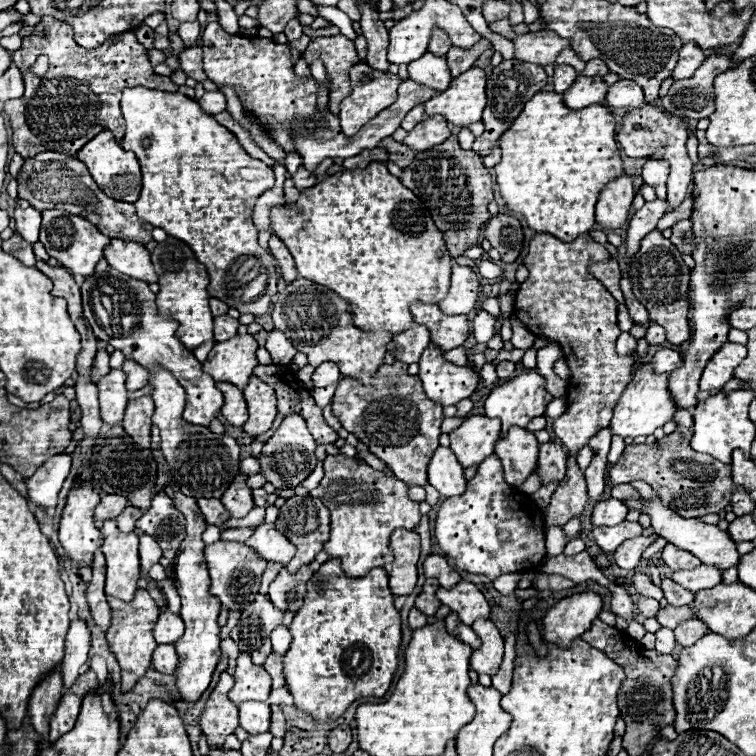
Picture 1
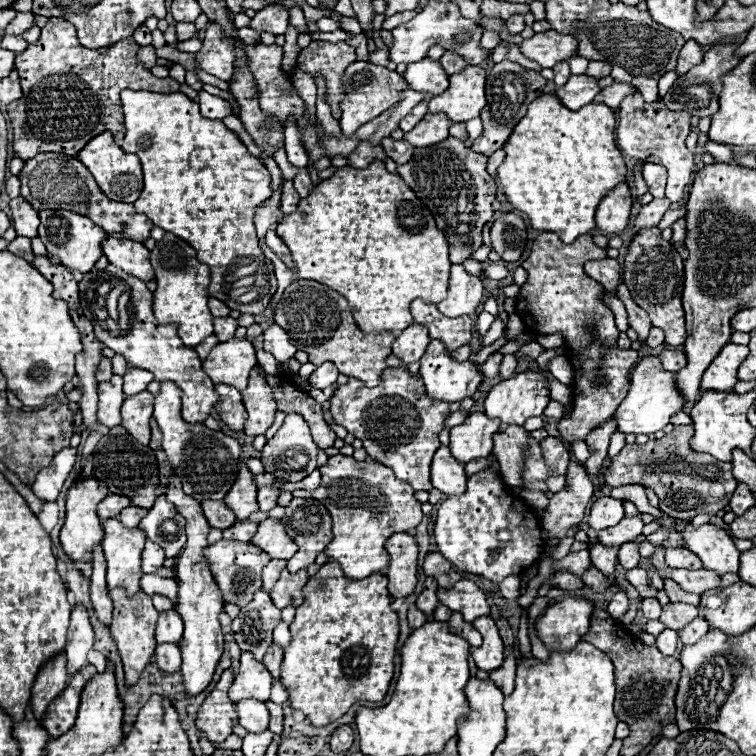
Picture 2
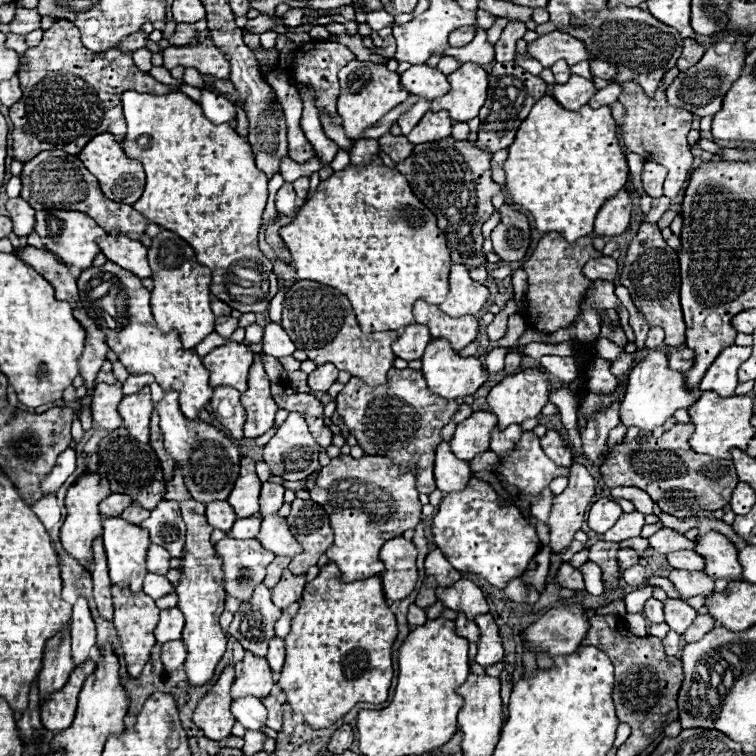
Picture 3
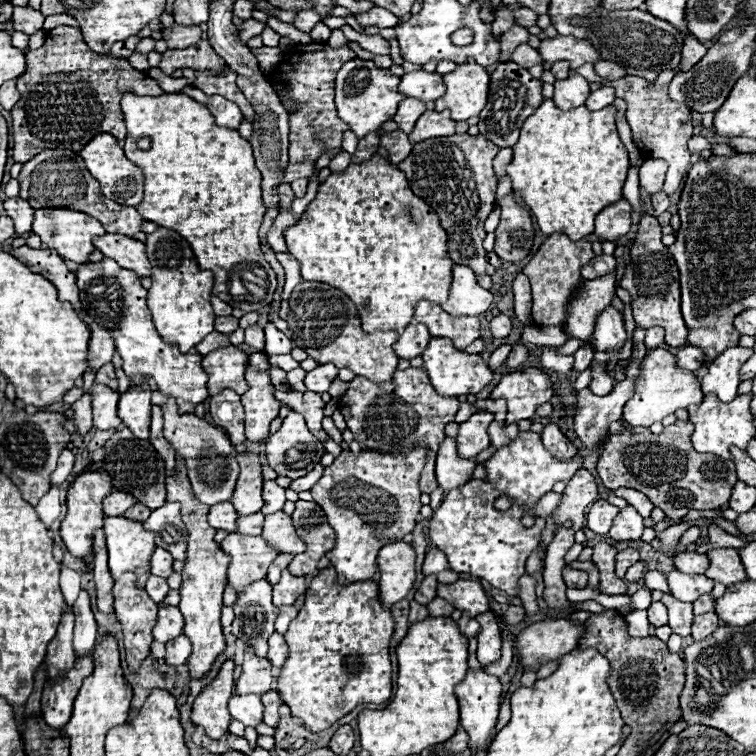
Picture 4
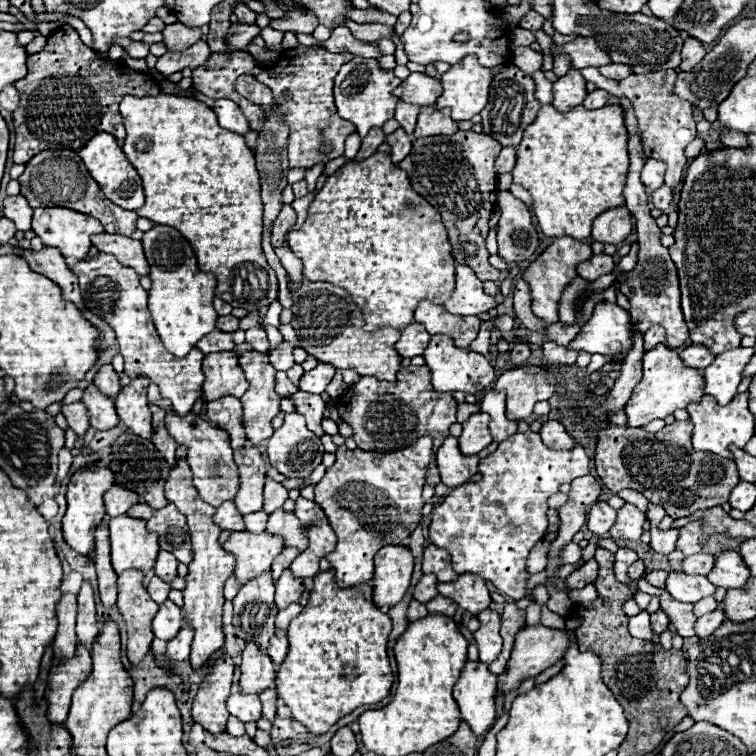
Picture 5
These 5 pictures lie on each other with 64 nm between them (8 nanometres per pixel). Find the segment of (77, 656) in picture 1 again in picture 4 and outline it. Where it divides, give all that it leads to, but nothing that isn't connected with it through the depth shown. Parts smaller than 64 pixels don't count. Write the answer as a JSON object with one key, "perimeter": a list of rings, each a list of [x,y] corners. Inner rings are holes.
{"perimeter":[[[82,590],[78,600],[74,602],[74,614],[76,614],[74,650],[76,650],[76,656],[84,656],[84,654],[90,654],[96,644],[96,620],[94,620],[90,596],[86,590]]]}

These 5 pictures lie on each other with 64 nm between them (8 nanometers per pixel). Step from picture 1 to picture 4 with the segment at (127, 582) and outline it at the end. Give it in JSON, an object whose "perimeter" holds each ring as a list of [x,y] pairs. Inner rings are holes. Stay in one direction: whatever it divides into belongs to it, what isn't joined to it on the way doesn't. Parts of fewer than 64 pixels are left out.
{"perimeter":[[[104,518],[110,572],[118,578],[124,572],[138,574],[138,586],[144,588],[150,576],[150,558],[154,554],[154,532],[144,530],[142,522],[128,518]]]}

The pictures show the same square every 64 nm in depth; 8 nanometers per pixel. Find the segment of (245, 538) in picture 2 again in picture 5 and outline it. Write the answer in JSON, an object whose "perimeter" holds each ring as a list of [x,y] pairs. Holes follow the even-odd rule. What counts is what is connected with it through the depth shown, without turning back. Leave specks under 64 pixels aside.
{"perimeter":[[[260,510],[258,514],[246,514],[244,516],[244,524],[246,524],[246,530],[248,532],[264,532],[266,530],[266,522],[268,522],[268,514],[264,510]]]}

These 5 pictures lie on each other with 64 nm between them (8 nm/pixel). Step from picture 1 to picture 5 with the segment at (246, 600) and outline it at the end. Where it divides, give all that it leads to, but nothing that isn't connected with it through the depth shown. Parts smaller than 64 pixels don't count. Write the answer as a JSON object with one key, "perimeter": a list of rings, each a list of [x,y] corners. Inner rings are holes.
{"perimeter":[[[230,534],[230,538],[224,544],[224,550],[232,552],[236,556],[236,568],[234,576],[242,582],[248,582],[262,572],[270,570],[272,560],[284,550],[282,538],[274,538],[274,534]]]}

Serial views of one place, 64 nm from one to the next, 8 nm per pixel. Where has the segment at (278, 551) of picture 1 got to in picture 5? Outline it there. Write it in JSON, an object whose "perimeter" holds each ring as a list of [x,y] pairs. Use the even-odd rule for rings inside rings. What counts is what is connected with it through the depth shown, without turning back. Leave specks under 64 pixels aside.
{"perimeter":[[[284,508],[274,510],[274,514],[270,514],[266,532],[282,536],[284,546],[296,546],[298,550],[306,550],[306,546],[308,546],[308,538],[306,538],[306,534],[302,534],[302,526],[300,526],[296,514],[286,512]]]}

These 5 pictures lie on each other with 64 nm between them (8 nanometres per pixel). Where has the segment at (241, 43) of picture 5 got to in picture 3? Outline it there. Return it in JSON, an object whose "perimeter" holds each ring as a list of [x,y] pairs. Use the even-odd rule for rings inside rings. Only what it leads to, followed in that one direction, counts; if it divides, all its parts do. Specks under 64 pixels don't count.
{"perimeter":[[[260,14],[260,16],[254,18],[254,20],[248,20],[246,30],[248,30],[250,34],[262,34],[262,32],[266,32],[266,30],[274,30],[274,32],[278,32],[278,34],[284,34],[284,32],[286,32],[284,26],[274,26],[274,18],[272,18],[272,16],[266,16],[266,14]]]}

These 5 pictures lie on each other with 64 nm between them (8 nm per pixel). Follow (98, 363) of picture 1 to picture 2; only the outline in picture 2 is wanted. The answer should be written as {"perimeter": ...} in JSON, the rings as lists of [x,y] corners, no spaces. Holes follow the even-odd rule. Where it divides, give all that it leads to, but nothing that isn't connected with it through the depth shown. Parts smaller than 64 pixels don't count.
{"perimeter":[[[102,358],[100,366],[98,366],[98,372],[96,372],[96,380],[98,382],[106,382],[112,378],[112,364],[110,364],[110,358]]]}

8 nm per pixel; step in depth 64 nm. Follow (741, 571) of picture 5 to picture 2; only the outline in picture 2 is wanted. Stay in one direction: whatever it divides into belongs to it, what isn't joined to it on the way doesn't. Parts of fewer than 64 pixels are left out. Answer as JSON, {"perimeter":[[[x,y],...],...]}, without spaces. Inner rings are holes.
{"perimeter":[[[692,524],[682,532],[686,540],[686,548],[692,550],[702,562],[706,570],[714,570],[718,576],[728,572],[738,572],[738,556],[732,538],[714,524],[704,524],[698,530]]]}

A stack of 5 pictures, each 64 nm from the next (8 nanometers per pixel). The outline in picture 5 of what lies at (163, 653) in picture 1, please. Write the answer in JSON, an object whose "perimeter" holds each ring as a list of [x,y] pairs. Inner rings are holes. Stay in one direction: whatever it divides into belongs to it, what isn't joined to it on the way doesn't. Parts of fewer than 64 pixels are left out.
{"perimeter":[[[184,622],[182,630],[180,630],[172,640],[168,640],[166,656],[172,658],[172,660],[188,660],[188,658],[190,658],[192,636],[194,636],[194,630],[190,630],[190,624]]]}

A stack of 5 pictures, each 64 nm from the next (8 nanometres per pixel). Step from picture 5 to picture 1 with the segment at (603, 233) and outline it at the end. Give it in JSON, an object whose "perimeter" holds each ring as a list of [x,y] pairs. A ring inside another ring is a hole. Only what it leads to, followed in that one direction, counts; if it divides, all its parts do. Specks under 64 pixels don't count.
{"perimeter":[[[620,176],[614,182],[608,182],[606,188],[600,192],[596,204],[596,222],[604,230],[622,228],[628,220],[628,212],[634,198],[634,186],[630,176]]]}

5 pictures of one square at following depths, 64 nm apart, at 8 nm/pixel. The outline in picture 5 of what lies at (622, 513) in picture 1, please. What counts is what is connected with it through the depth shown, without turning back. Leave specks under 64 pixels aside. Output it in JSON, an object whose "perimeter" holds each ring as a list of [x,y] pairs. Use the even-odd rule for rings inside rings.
{"perimeter":[[[596,502],[590,512],[588,512],[588,520],[586,520],[586,526],[590,532],[594,532],[596,536],[602,536],[606,534],[612,524],[614,524],[614,518],[616,518],[616,510],[612,506],[608,506],[606,502]]]}

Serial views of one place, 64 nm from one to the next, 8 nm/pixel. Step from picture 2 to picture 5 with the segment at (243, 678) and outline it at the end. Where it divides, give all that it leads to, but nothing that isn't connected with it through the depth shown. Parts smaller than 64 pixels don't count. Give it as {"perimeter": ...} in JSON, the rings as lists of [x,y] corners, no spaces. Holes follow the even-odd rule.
{"perimeter":[[[246,642],[246,648],[242,650],[240,672],[240,688],[244,694],[260,694],[266,688],[274,688],[274,664],[270,662],[268,654],[258,650],[256,642]]]}

